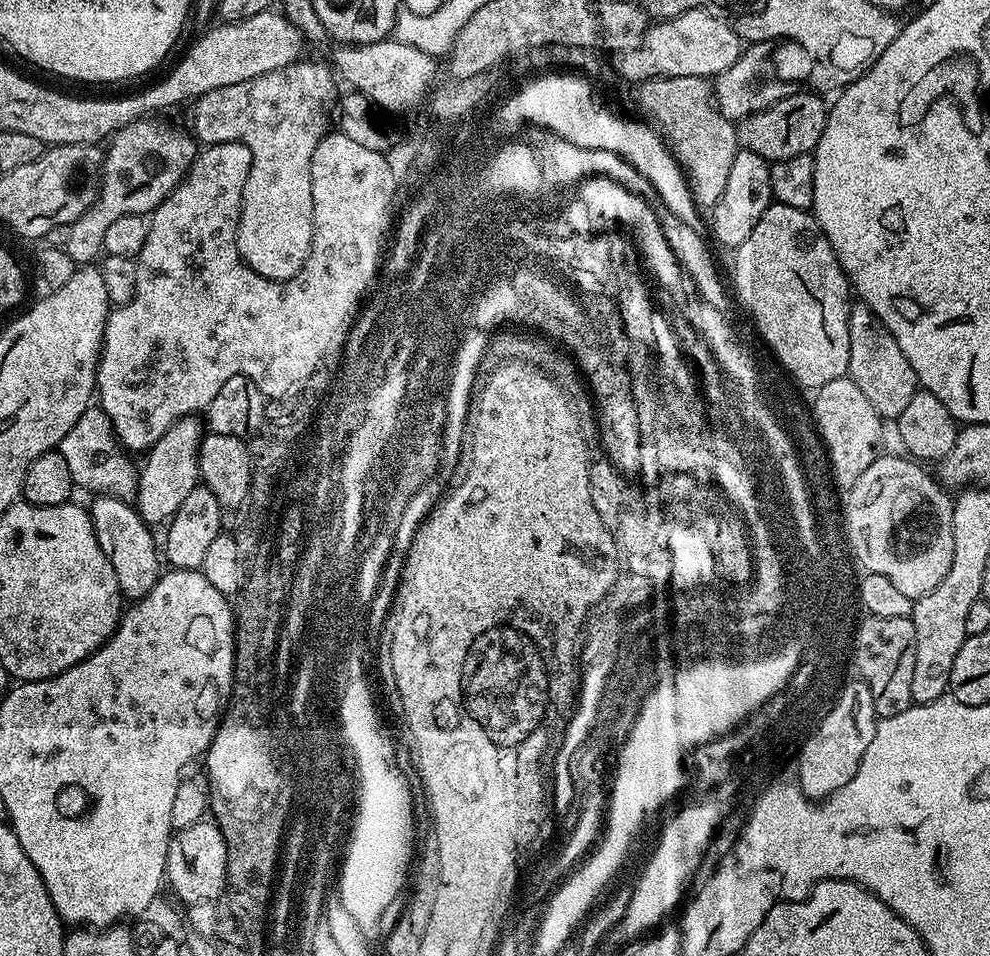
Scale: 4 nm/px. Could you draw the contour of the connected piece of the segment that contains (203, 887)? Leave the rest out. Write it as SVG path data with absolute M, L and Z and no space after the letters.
M201 822L194 826L186 826L179 829L168 842L168 853L166 854L166 873L167 887L172 887L172 892L181 900L184 906L189 904L197 904L198 902L216 902L225 895L226 866L228 865L228 851L226 850L226 842L224 835L220 832L219 824L215 822Z

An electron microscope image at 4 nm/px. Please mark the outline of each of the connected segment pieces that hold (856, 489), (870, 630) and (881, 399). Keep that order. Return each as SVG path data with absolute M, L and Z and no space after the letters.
M881 454L877 456L876 461L866 469L866 474L862 474L862 478L858 478L858 482L854 482L854 486L847 489L843 499L849 504L849 514L842 523L848 533L848 543L851 545L851 553L858 561L859 567L864 572L883 574L885 578L890 578L890 582L901 594L906 594L906 598L910 598L915 602L918 598L930 594L930 590L934 590L934 586L938 586L938 582L942 582L942 578L946 578L946 570L950 570L950 562L954 558L954 526L952 525L952 506L954 500L946 491L944 485L940 483L939 479L933 473L931 476L924 469L927 467L923 463L917 462L907 455L899 455L887 456L887 454Z
M911 616L906 618L886 618L884 620L868 620L860 629L859 644L857 644L857 656L859 656L860 668L872 684L872 690L876 695L876 707L880 712L902 714L904 704L913 702L914 690L914 666L902 673L902 681L894 681L900 674L900 664L903 655L912 656L916 651L916 631Z
M862 302L849 311L848 325L850 362L847 375L860 387L862 394L866 394L870 406L878 410L880 417L888 422L895 421L918 391L914 366L906 362L906 354L902 354L898 342L894 342L894 334L890 334L890 330L886 330L886 326L882 326L880 319Z

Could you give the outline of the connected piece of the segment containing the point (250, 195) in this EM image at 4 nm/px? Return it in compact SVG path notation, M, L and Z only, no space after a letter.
M302 58L295 64L282 66L282 70L274 70L246 82L234 82L234 86L210 90L191 105L190 131L201 145L235 142L245 144L250 150L252 161L246 174L240 221L236 227L236 249L240 259L267 280L294 278L302 270L312 249L314 222L310 218L310 188L306 177L309 175L312 155L318 142L322 142L329 135L330 109L338 96L337 77L333 69L327 63L324 64L315 64L312 60Z

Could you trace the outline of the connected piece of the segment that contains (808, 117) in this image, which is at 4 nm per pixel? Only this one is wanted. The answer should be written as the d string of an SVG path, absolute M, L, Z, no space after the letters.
M789 91L788 96L774 102L774 106L739 121L736 124L739 147L750 150L769 162L815 153L818 138L822 138L822 130L826 126L829 105L826 100L824 104L823 95L809 91Z

